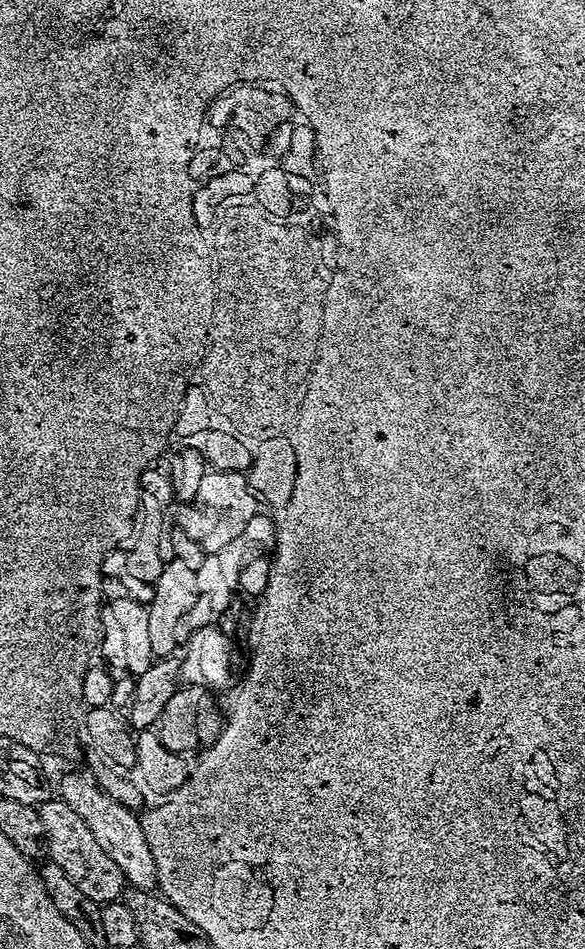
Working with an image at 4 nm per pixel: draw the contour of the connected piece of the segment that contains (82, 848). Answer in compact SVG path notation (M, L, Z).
M49 798L39 805L42 827L46 829L48 839L47 855L52 856L51 863L61 868L70 878L73 889L81 892L85 901L101 906L108 906L111 900L116 900L126 889L126 881L119 866L107 857L102 847L94 840L94 836L66 802L59 798Z

